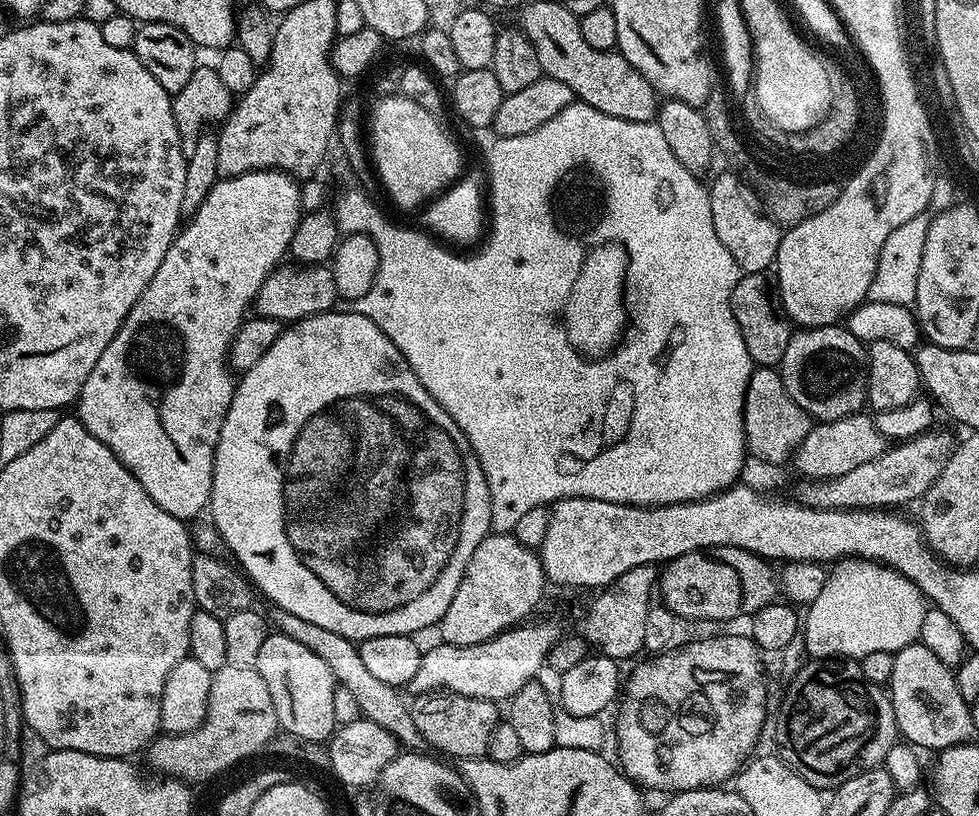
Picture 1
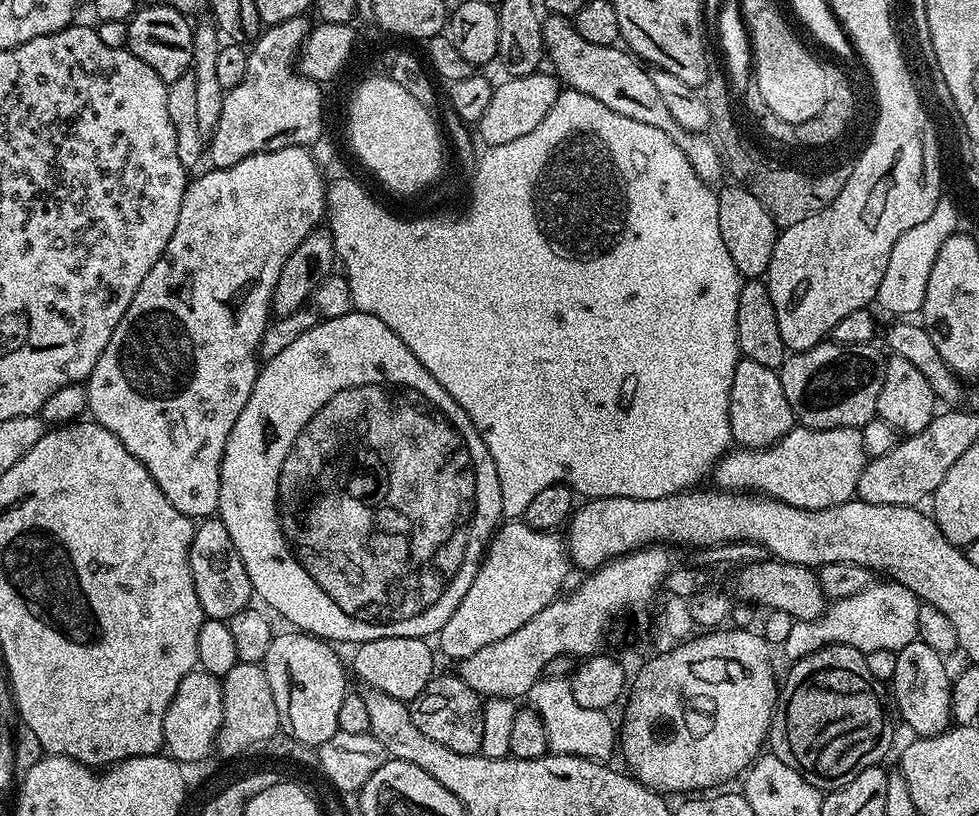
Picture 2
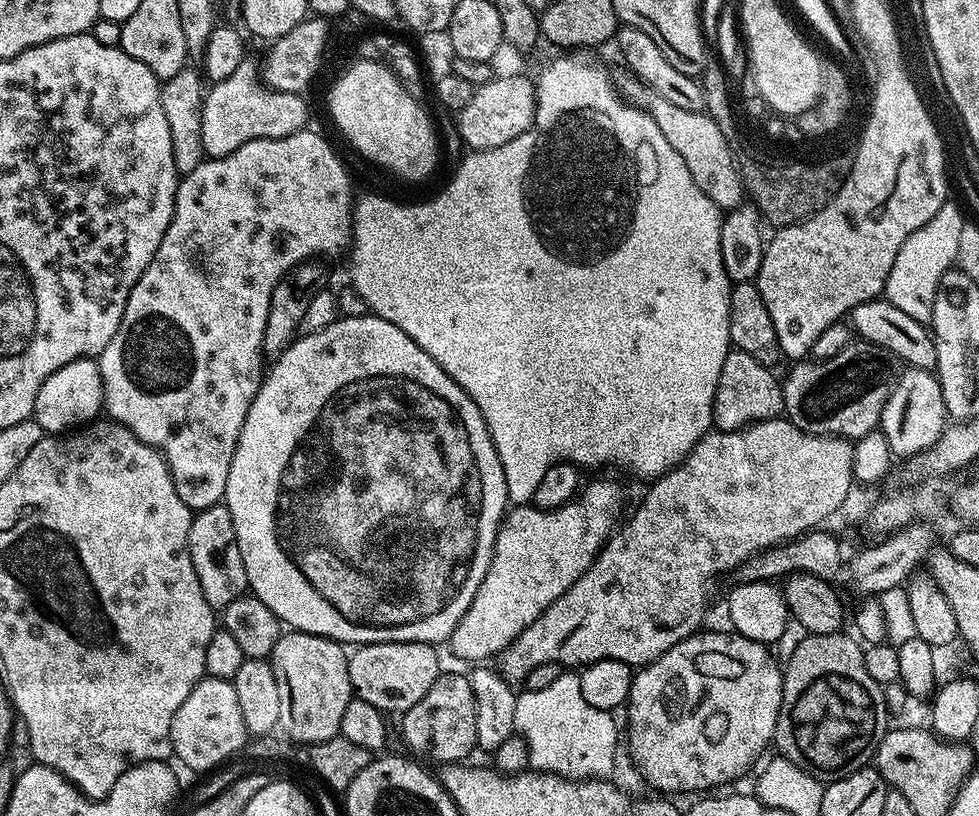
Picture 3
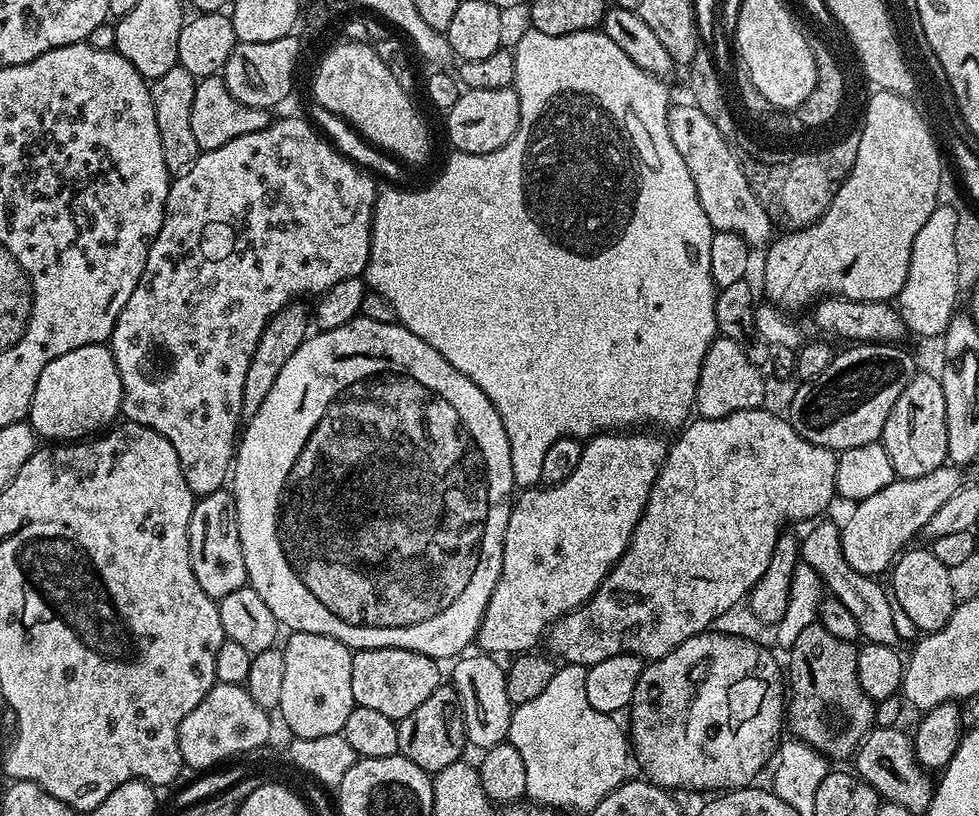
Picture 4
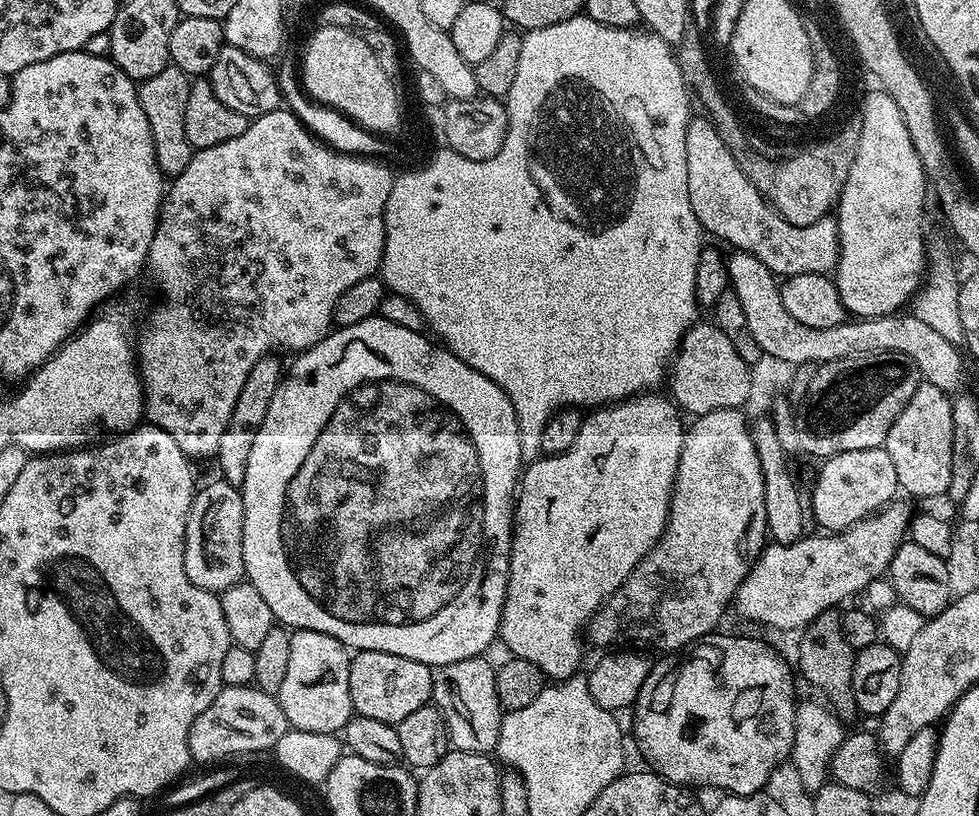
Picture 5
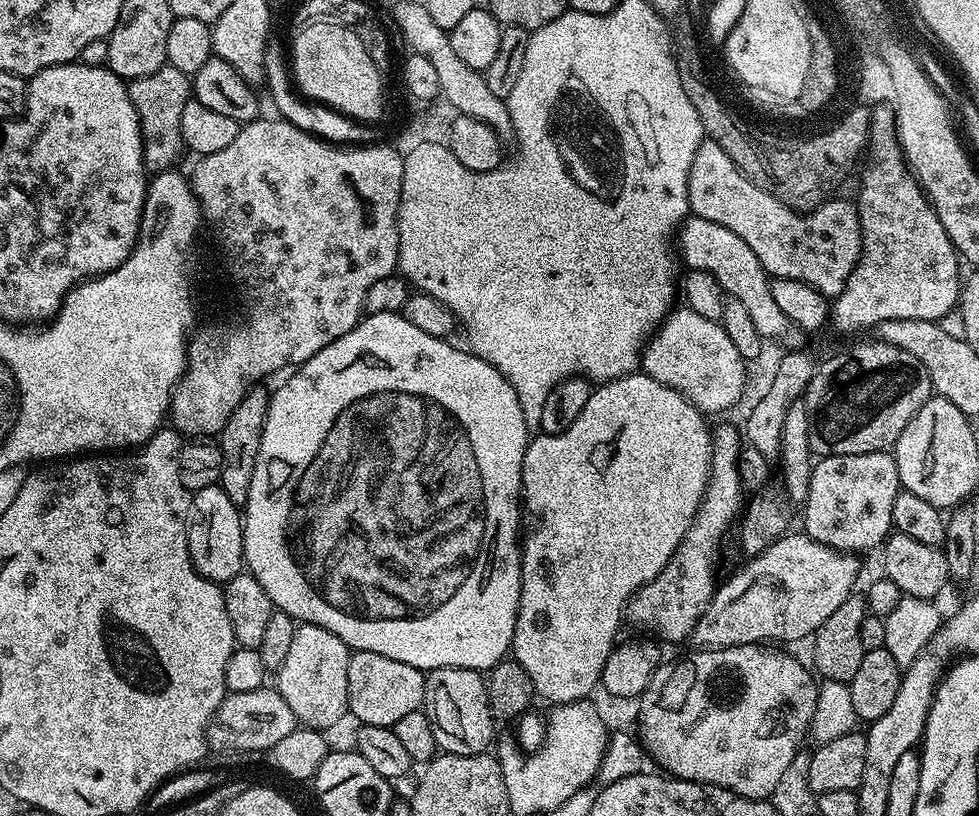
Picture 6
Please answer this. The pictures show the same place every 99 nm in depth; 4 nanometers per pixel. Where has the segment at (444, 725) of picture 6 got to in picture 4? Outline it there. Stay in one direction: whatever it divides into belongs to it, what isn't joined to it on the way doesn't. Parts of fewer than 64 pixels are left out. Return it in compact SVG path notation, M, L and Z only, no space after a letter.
M464 654L455 661L452 668L450 686L456 692L456 697L464 719L464 734L469 745L479 750L487 750L495 744L505 743L510 730L511 716L514 705L506 695L505 665L499 664L492 654Z

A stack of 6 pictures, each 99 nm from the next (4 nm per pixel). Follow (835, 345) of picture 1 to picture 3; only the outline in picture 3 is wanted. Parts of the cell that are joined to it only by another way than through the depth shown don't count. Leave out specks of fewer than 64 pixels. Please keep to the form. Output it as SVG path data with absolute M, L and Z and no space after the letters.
M853 342L834 358L809 359L791 367L788 377L783 377L782 387L784 412L794 426L815 436L840 436L853 442L879 429L880 415L898 375L898 361L888 349Z

